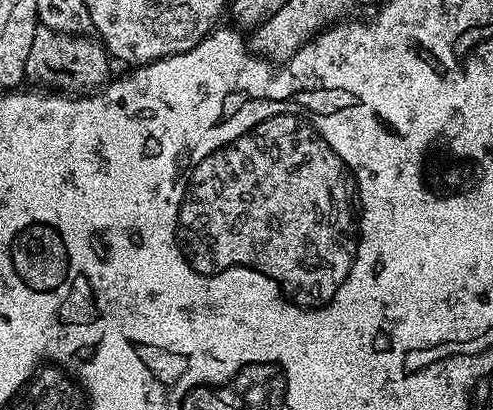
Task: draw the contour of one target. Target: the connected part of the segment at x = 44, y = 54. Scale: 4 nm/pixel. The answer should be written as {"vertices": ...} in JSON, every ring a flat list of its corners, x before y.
{"vertices":[[37,27,34,43,30,43,30,55,26,58,24,76,36,87,47,87,65,95,87,95,108,84,108,61,108,50,95,36,81,35,79,32,59,33]]}

